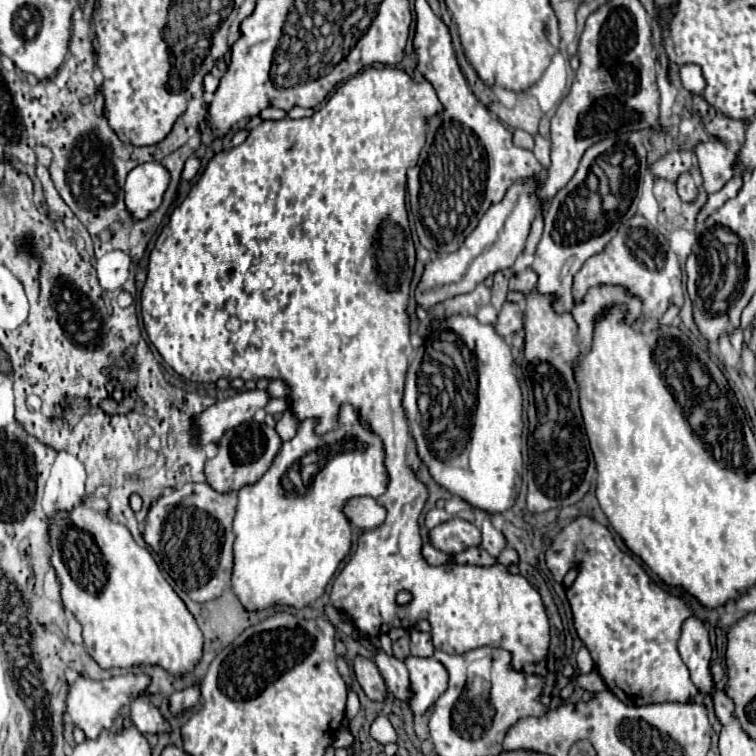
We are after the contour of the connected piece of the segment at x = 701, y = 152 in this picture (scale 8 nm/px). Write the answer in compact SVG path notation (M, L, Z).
M714 139L696 147L700 173L704 177L704 189L710 193L720 191L740 169L738 155L732 153L722 141Z

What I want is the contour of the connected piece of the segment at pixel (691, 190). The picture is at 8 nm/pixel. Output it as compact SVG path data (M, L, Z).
M690 173L680 175L676 187L678 187L678 195L680 195L680 199L682 199L684 203L694 203L694 201L696 201L698 189L696 189L696 183L694 183L694 179L692 179Z

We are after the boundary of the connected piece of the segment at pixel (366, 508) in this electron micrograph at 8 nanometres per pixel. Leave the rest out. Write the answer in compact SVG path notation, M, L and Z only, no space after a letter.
M354 497L344 507L346 517L360 529L376 529L386 519L386 509L374 497Z

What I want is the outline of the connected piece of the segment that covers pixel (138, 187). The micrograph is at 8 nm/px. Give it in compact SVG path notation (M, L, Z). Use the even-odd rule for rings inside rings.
M144 163L134 167L126 177L126 209L134 221L152 215L160 205L170 185L170 173L162 163Z

